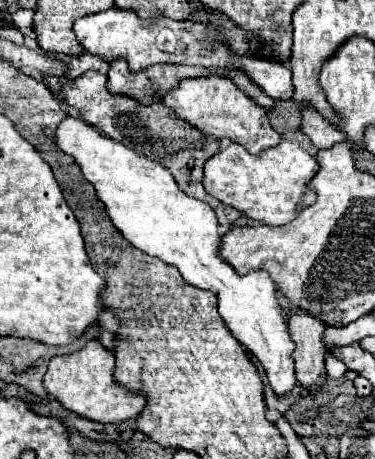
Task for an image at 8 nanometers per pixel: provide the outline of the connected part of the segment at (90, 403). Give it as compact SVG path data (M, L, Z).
M92 340L82 350L68 356L54 356L44 374L46 392L58 400L66 410L102 424L116 424L136 418L144 408L144 396L120 388L112 376L114 354L100 342Z

